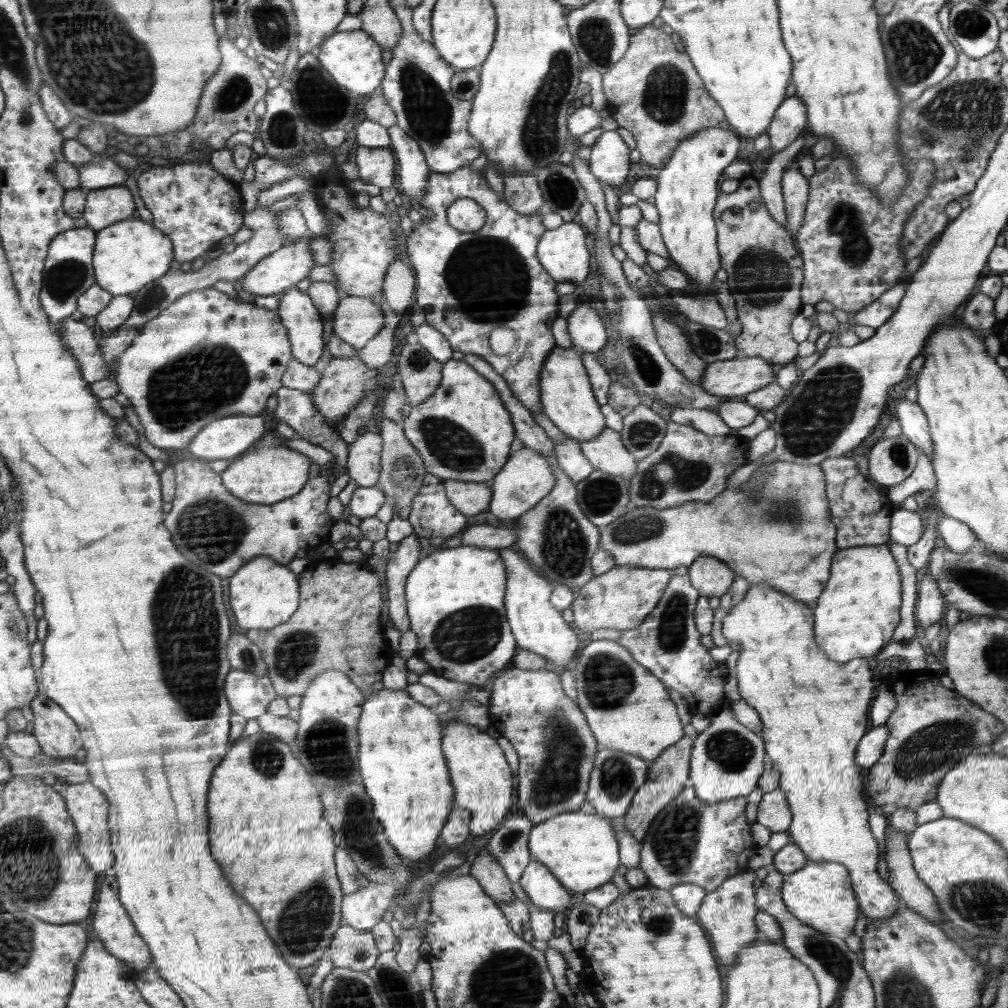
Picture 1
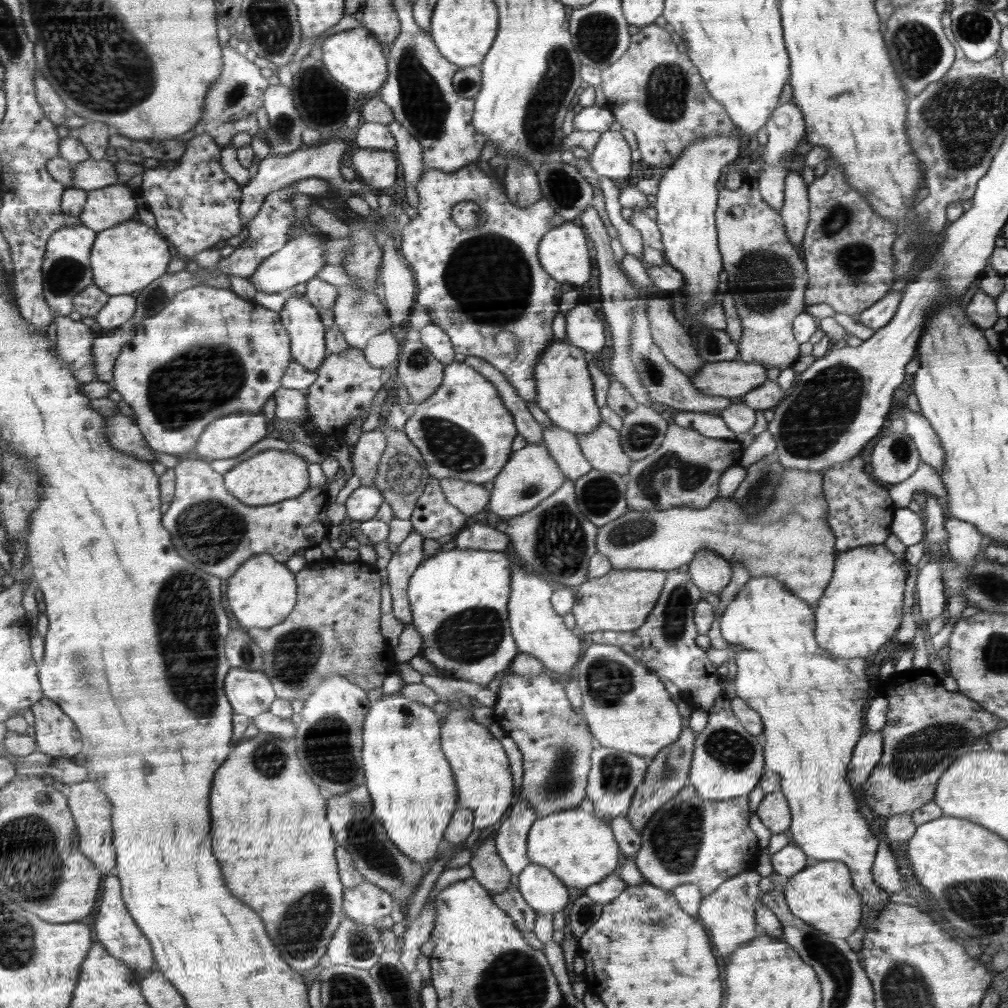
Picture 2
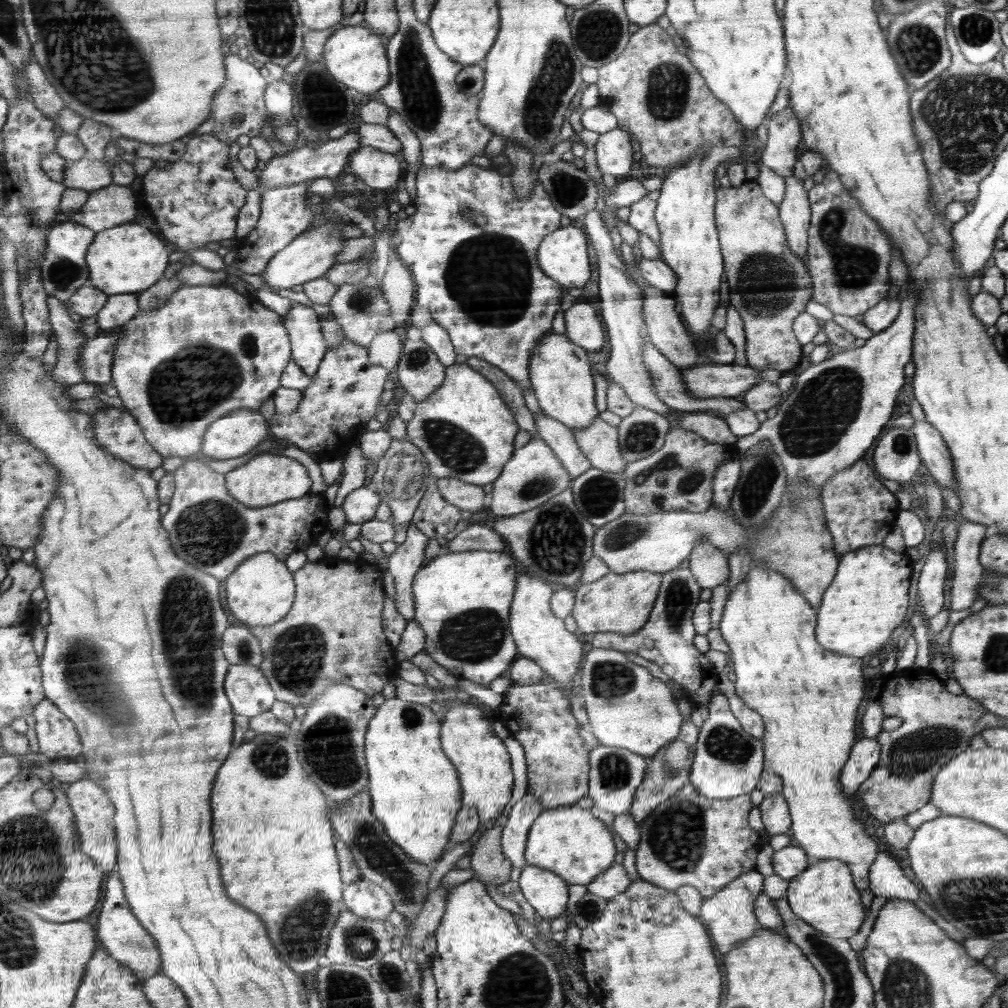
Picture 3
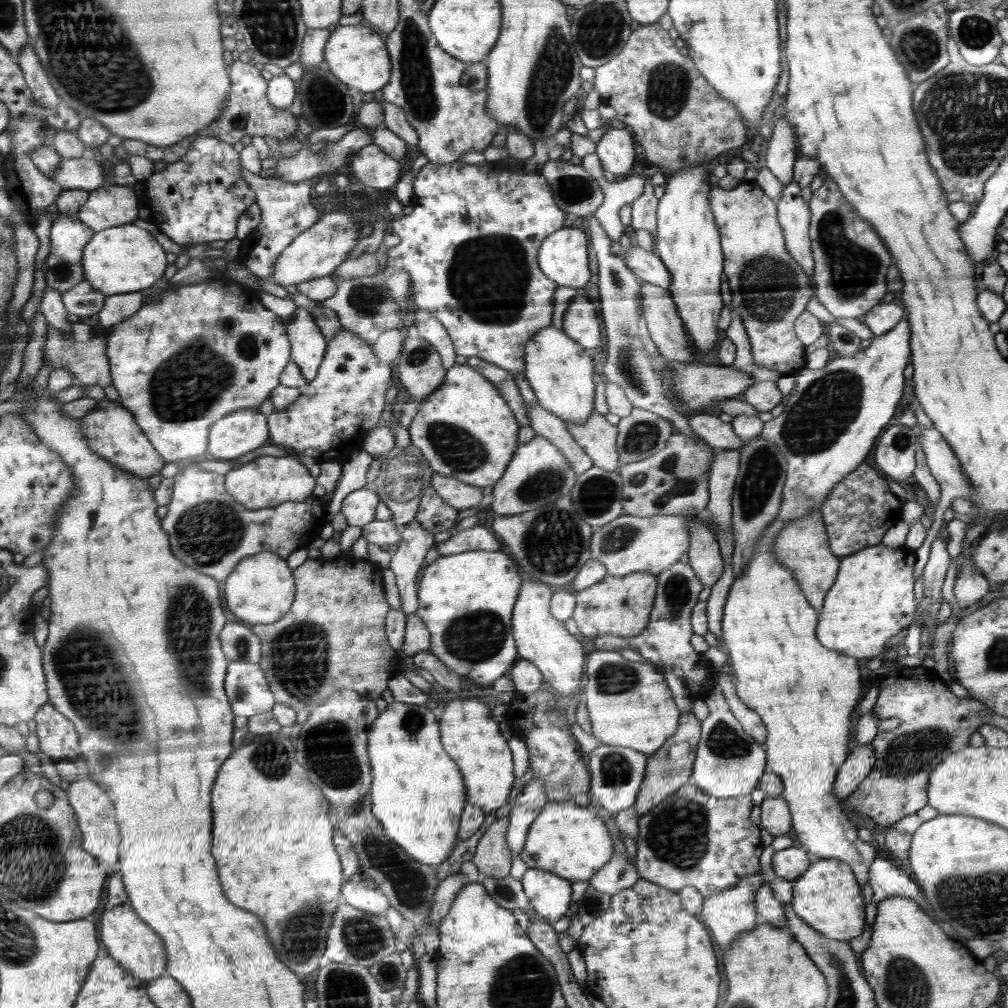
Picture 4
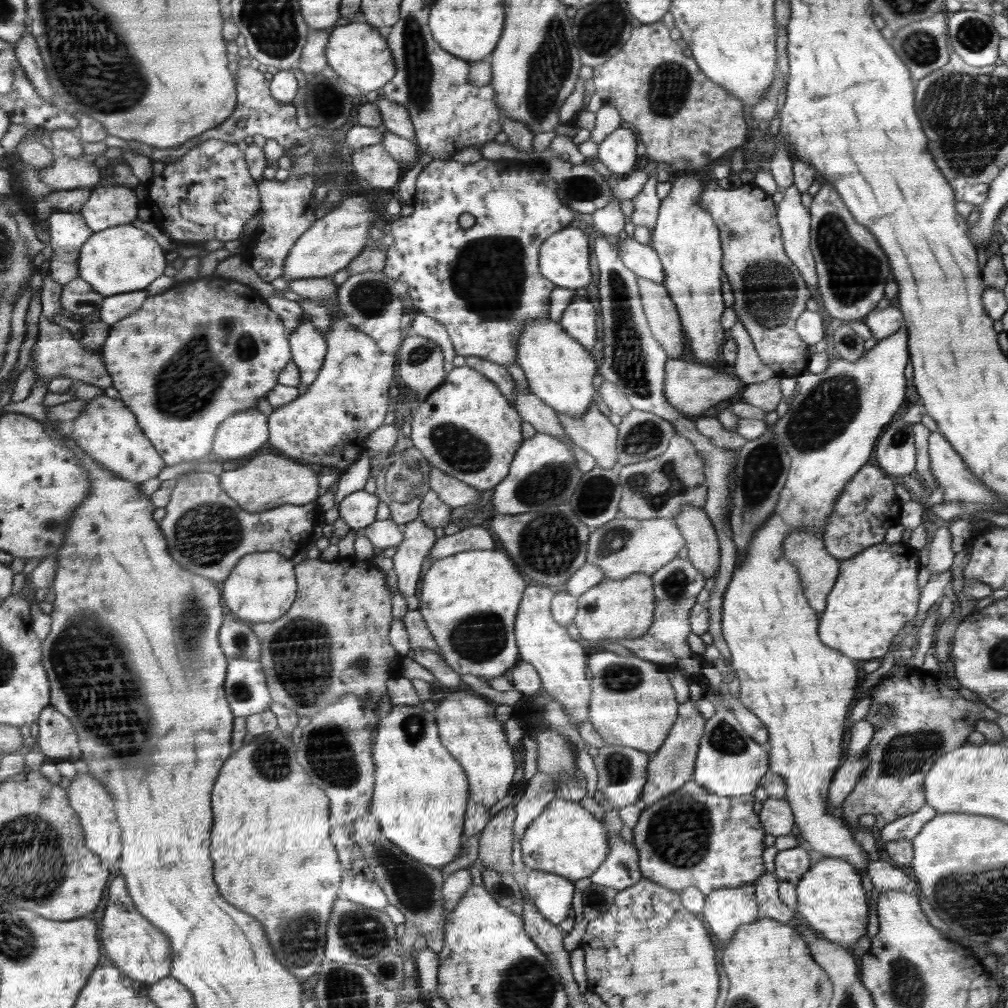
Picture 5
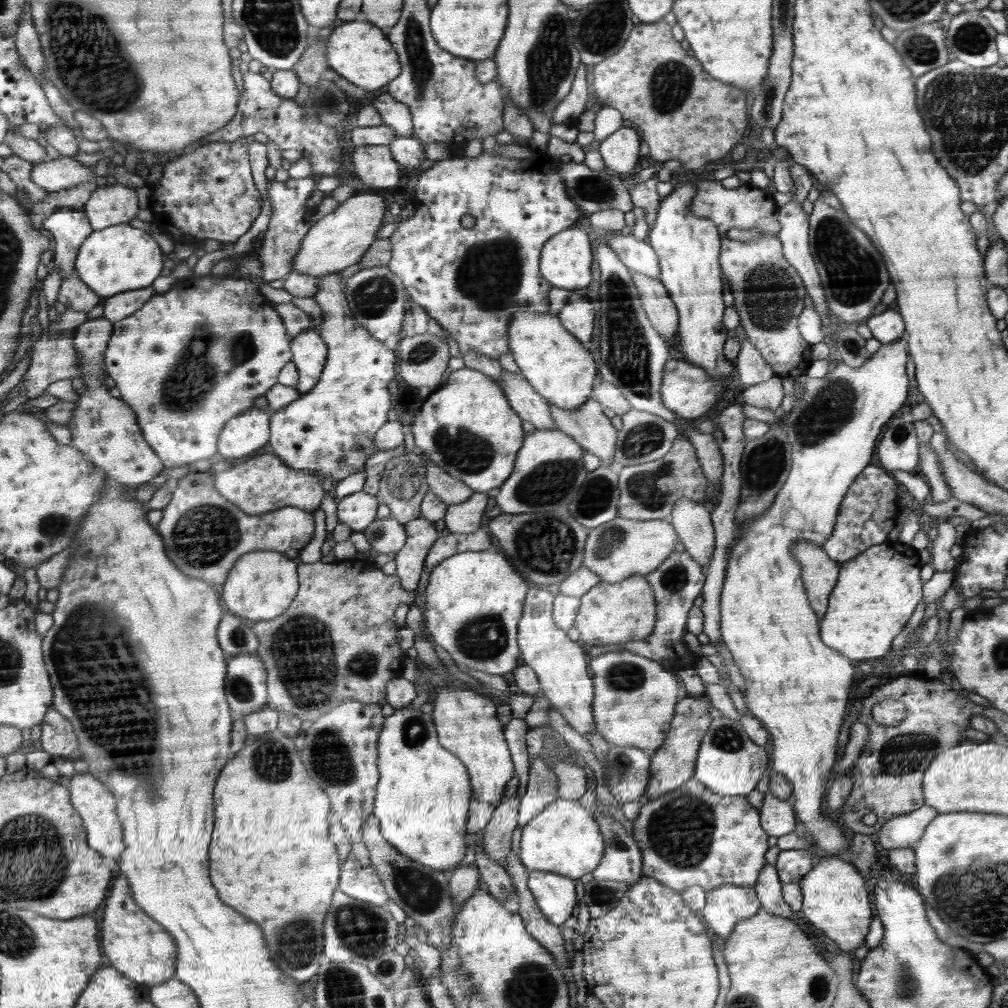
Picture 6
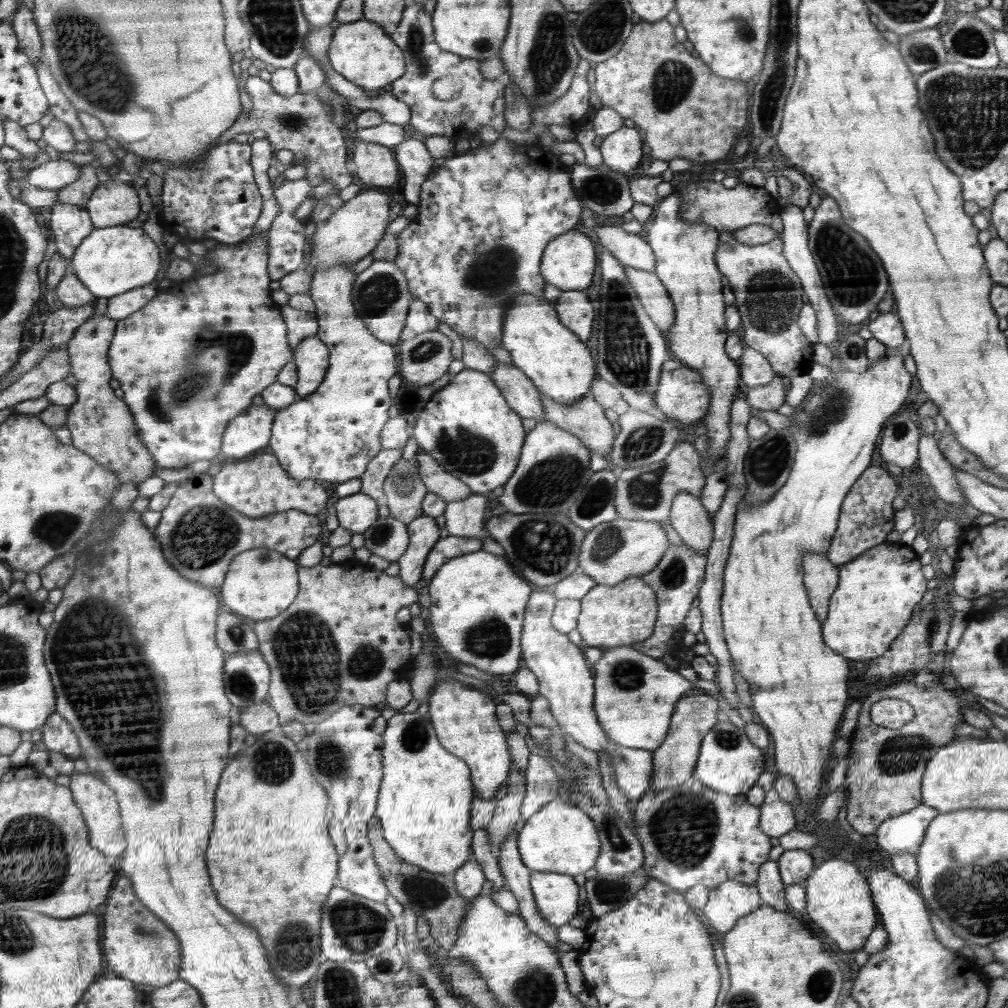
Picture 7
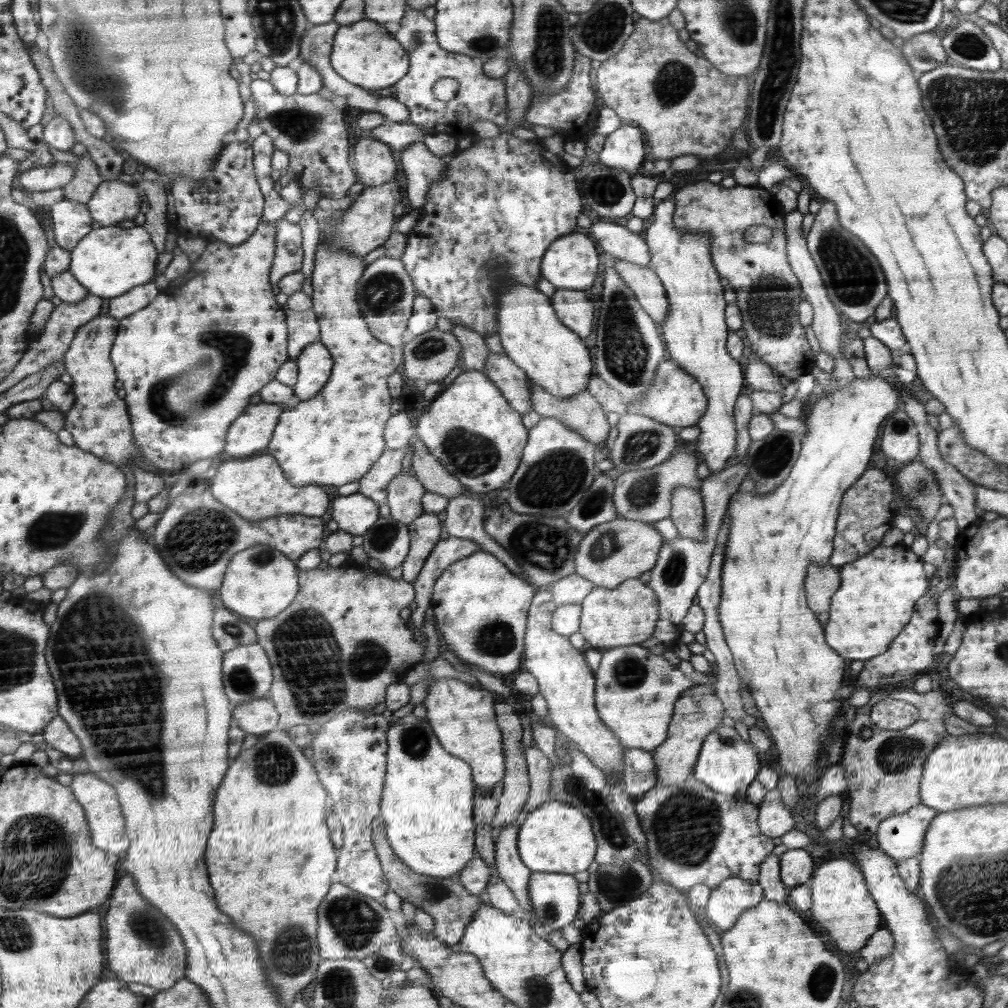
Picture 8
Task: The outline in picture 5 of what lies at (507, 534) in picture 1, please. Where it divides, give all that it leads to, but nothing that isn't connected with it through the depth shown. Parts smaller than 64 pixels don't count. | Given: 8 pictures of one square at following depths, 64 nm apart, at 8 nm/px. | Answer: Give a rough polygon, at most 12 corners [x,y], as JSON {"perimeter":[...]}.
{"perimeter":[[480,525],[445,535],[432,561],[472,550],[495,550],[492,534]]}

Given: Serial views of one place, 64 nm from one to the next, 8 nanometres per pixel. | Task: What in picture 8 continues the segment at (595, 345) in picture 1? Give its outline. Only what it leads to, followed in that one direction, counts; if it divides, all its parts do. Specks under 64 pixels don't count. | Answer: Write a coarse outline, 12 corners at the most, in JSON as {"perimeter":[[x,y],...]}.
{"perimeter":[[556,288],[559,319],[585,339],[594,306],[582,290]]}

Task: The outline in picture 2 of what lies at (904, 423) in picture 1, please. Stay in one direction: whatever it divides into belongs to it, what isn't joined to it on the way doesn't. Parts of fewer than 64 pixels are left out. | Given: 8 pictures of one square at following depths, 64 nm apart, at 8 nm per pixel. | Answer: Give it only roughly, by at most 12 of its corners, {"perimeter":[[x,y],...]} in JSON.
{"perimeter":[[903,410],[905,430],[919,456],[937,473],[945,452],[928,419]]}

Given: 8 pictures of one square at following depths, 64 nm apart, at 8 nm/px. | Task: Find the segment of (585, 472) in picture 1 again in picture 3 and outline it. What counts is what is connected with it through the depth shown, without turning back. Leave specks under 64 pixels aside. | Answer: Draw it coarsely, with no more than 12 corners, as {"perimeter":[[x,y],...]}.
{"perimeter":[[544,413],[534,415],[547,441],[572,478],[592,468],[573,429]]}

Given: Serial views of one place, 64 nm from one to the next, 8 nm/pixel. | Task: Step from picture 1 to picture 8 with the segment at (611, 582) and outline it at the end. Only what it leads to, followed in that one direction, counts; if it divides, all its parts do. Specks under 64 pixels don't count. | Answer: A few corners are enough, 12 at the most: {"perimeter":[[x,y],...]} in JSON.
{"perimeter":[[638,579],[581,603],[581,650],[640,645],[659,620]]}

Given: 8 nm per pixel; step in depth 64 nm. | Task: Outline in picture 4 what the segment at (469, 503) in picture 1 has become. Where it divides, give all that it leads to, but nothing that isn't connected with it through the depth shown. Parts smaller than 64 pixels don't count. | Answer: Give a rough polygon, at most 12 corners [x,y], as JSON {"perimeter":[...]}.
{"perimeter":[[432,473],[431,487],[463,510],[480,505],[483,487]]}

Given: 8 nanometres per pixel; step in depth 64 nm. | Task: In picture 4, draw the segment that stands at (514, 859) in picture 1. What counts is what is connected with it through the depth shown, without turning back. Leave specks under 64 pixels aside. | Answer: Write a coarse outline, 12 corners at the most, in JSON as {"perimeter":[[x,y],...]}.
{"perimeter":[[530,779],[509,812],[507,844],[520,854],[547,804],[542,779]]}

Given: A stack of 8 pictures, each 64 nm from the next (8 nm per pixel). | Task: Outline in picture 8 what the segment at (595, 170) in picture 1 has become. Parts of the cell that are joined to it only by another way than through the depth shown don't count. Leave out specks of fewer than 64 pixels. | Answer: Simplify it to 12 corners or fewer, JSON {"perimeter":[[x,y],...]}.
{"perimeter":[[636,126],[606,135],[599,163],[636,174],[644,138]]}

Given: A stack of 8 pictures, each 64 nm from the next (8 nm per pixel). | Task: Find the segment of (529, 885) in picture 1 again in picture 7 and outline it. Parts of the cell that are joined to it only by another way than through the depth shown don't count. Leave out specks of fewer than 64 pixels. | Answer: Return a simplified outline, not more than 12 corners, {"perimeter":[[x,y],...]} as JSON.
{"perimeter":[[531,871],[538,912],[562,927],[578,912],[570,875]]}

